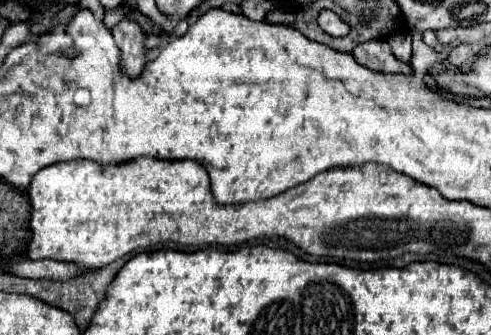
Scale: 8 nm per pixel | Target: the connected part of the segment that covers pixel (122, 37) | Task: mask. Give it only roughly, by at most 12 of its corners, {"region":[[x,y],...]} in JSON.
{"region":[[121,20],[113,26],[129,76],[145,66],[147,34],[137,22]]}

